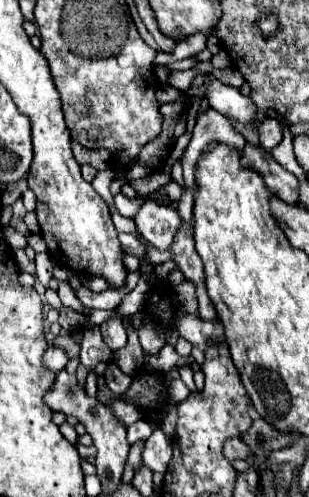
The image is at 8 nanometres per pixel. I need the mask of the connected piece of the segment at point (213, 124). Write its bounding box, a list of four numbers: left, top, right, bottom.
[182,108,244,188]

